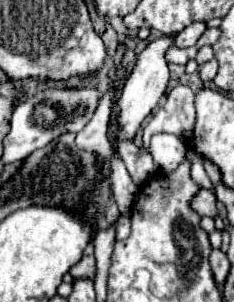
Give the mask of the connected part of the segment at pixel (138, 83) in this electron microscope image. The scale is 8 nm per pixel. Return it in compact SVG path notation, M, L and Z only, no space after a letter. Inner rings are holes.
M163 36L159 40L153 40L139 56L137 56L137 62L135 62L135 70L133 74L127 78L125 82L125 88L117 100L117 116L111 116L109 124L119 124L119 130L117 132L109 132L107 134L107 140L111 142L111 148L113 148L113 156L119 156L117 154L117 144L123 142L123 140L133 140L137 130L143 126L145 118L153 112L153 108L159 104L161 96L165 94L165 88L167 88L167 82L169 82L169 66L167 66L167 60L165 60L165 52L167 48L173 46L173 40L169 36Z

